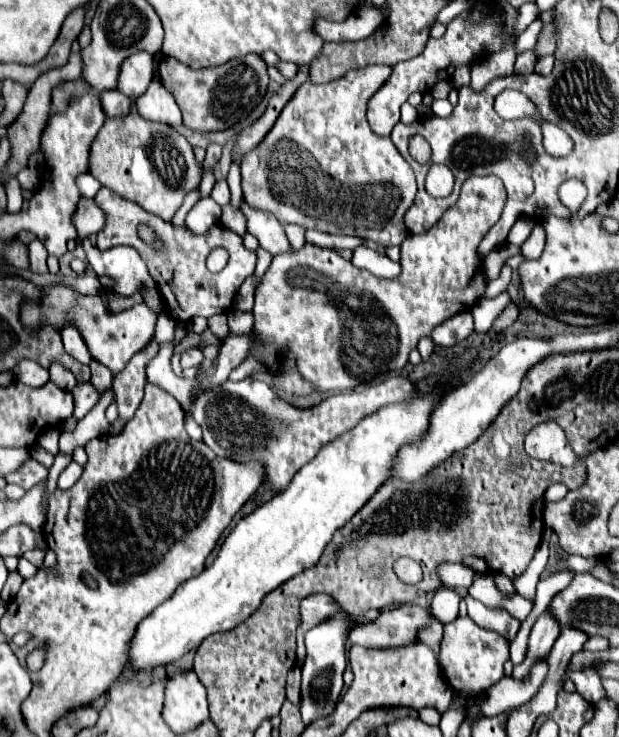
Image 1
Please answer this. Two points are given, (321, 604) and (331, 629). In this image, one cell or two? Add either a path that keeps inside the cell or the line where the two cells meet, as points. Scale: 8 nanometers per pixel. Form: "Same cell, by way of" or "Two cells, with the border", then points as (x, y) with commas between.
Two cells, with the border (301, 667), (306, 659), (305, 635), (307, 631), (316, 627), (319, 623), (324, 623), (331, 615), (334, 615), (341, 609)

